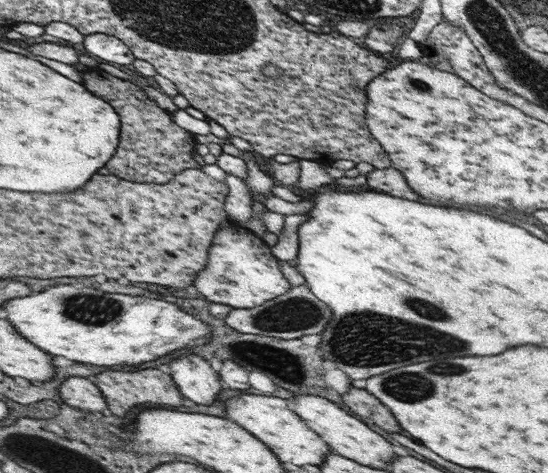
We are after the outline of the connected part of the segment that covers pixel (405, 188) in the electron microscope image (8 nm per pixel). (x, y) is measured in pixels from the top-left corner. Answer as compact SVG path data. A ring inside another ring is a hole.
M376 168L366 175L366 188L407 200L419 200L421 195L411 190L401 171L393 168Z

